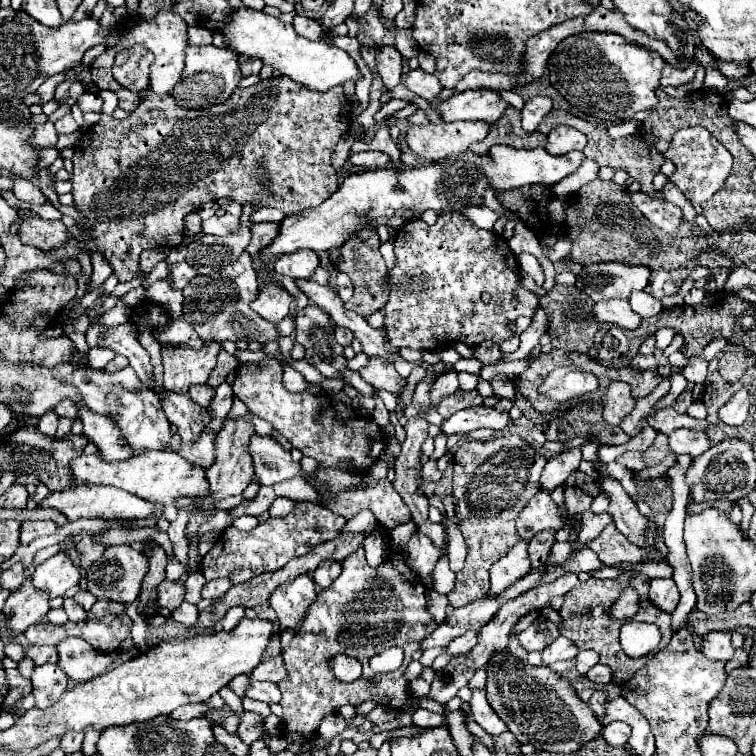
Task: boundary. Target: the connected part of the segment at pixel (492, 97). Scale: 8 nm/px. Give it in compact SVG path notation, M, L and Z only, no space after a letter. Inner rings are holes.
M465 90L453 94L449 100L439 104L443 122L455 120L487 120L497 122L507 110L507 102L501 98L499 90Z

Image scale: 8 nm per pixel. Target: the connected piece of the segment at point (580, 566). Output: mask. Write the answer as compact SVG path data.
M583 546L575 552L575 556L571 560L567 560L561 568L557 570L549 570L549 574L541 580L541 582L553 582L555 578L559 578L561 574L565 572L595 572L595 570L601 570L603 568L603 562L599 562L597 554L591 552L591 548Z

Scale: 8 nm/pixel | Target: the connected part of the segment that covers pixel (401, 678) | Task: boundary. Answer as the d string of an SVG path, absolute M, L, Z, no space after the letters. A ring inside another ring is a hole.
M359 548L355 554L351 554L349 558L343 560L343 572L341 576L327 588L321 590L317 594L317 600L311 604L309 614L303 622L303 626L295 632L291 644L287 648L283 648L281 656L285 660L285 668L289 672L289 678L285 682L279 682L281 688L281 708L283 708L283 718L281 718L281 728L285 736L297 736L301 742L313 742L317 738L317 730L321 720L331 714L331 712L339 712L341 706L351 704L351 706L361 706L363 702L371 700L377 706L389 706L395 710L401 710L413 696L409 690L409 680L405 678L405 666L411 662L411 654L415 650L419 650L421 642L431 636L431 632L437 628L433 616L427 612L427 586L421 582L415 572L409 570L409 566L403 562L403 558L399 554L391 554L387 562L383 562L377 568L371 568L365 562L365 552L363 548ZM391 646L399 646L405 652L405 664L389 674L375 674L369 668L369 658L379 654L385 648ZM337 654L345 654L345 656L353 656L363 664L363 676L355 682L339 682L329 666L329 660ZM367 680L379 680L379 684L375 688L367 688Z

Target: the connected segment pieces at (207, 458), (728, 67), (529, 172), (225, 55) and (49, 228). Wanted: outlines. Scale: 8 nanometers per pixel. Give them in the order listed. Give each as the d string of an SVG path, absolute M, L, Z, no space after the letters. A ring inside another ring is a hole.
M217 420L217 422L209 422L205 426L205 430L201 432L201 436L193 442L193 444L181 444L179 446L179 454L183 458L187 458L189 462L193 464L199 464L203 468L209 468L211 462L215 460L215 454L213 454L213 440L217 436L217 432L221 430L221 424L223 420Z
M719 62L717 68L729 78L729 80L741 80L745 74L749 74L747 66L739 66L735 62Z
M493 146L489 156L465 152L455 158L445 158L443 162L431 166L405 168L401 174L397 174L393 168L355 172L349 174L343 180L341 188L335 194L331 194L321 206L285 216L279 224L279 236L259 252L259 260L263 264L269 264L273 258L277 260L279 256L291 254L301 248L325 252L333 246L341 246L349 236L365 228L369 222L401 228L407 220L419 218L429 208L445 212L459 210L471 204L483 204L483 190L487 184L491 184L497 192L527 184L555 184L565 176L573 174L583 164L583 160L583 152L551 156L545 148L523 150L509 146Z
M189 46L187 58L185 58L183 78L171 94L181 106L201 110L201 108L225 102L231 96L231 92L237 88L241 78L243 76L239 74L237 54L233 50L223 50L217 46Z
M35 214L25 218L19 226L19 236L25 244L39 246L43 250L53 250L67 242L67 226L61 220L43 220Z

